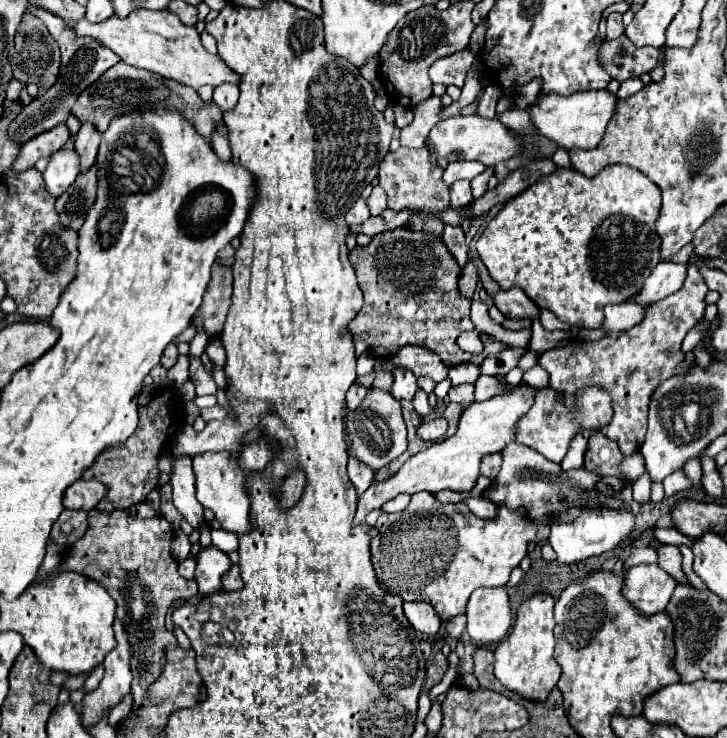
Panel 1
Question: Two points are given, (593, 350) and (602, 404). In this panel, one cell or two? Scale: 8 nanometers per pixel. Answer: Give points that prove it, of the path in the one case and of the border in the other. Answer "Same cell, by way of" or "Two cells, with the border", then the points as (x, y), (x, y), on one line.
Two cells, with the border (574, 400), (576, 391), (584, 389), (584, 387), (599, 385), (608, 391), (612, 398), (614, 414), (611, 423), (608, 426), (602, 427), (600, 431)

